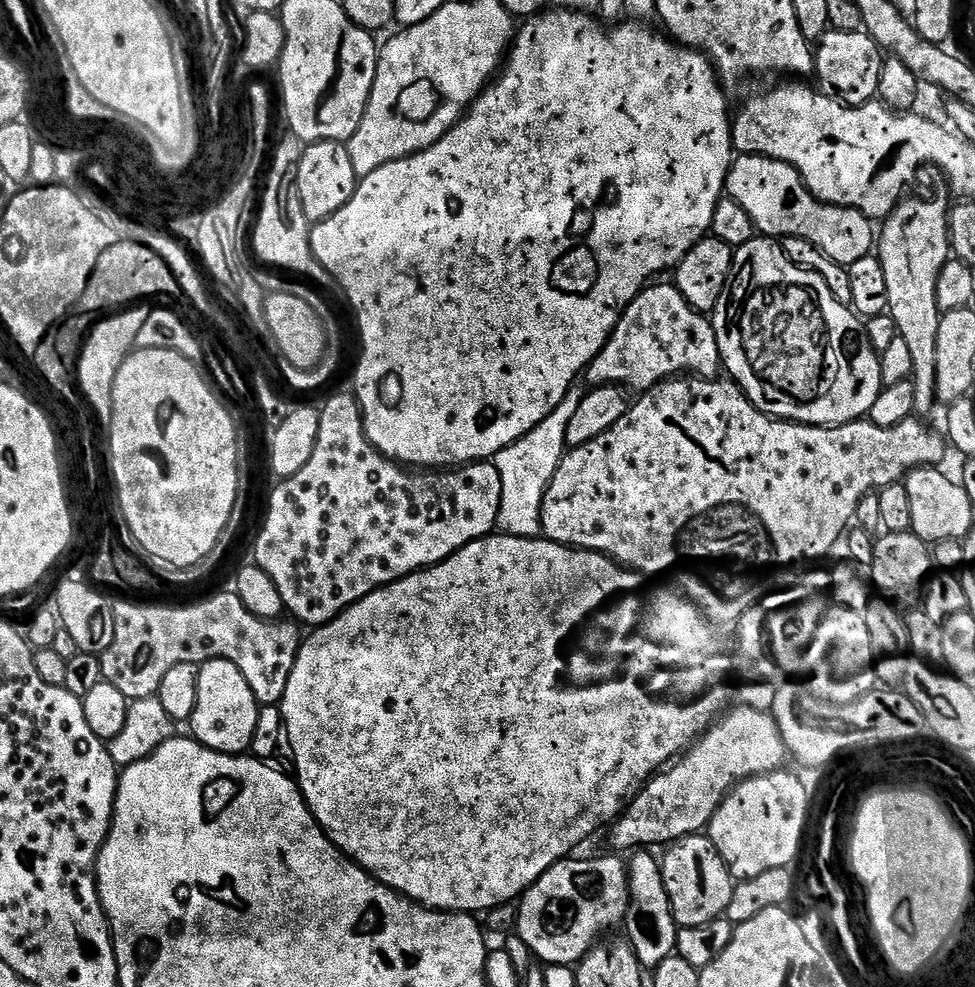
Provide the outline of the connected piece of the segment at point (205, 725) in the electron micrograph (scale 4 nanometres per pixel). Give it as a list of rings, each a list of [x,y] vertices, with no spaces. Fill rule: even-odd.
[[[207,660],[199,665],[199,669],[198,700],[194,702],[194,714],[190,721],[191,735],[199,744],[205,744],[215,752],[247,753],[252,746],[262,707],[254,690],[250,690],[250,682],[242,678],[242,670],[238,670],[234,662]]]

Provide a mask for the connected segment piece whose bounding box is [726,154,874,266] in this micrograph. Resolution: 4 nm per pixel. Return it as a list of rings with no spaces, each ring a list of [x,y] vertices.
[[[737,155],[728,172],[726,192],[742,210],[746,210],[746,214],[750,214],[757,233],[765,237],[797,236],[815,251],[845,266],[858,262],[858,258],[866,258],[873,251],[873,221],[853,208],[840,208],[837,204],[824,204],[816,199],[798,170],[786,162],[765,156]]]

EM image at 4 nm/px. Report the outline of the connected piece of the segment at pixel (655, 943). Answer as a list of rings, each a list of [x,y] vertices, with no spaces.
[[[636,850],[627,857],[628,869],[628,909],[622,925],[623,935],[632,945],[634,954],[645,969],[655,970],[666,957],[676,951],[677,923],[666,894],[666,884],[662,882],[660,860],[652,857],[648,850]]]

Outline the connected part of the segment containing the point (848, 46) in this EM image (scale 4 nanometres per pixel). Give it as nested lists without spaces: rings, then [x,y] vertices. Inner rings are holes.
[[[867,31],[833,32],[820,37],[814,48],[814,80],[819,91],[842,104],[855,106],[877,99],[882,74],[882,49],[872,41]]]

